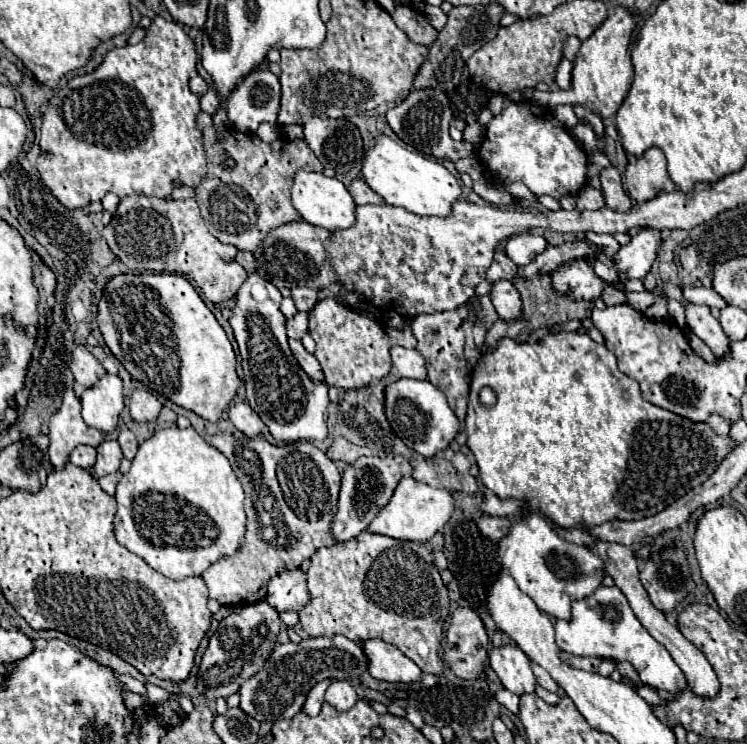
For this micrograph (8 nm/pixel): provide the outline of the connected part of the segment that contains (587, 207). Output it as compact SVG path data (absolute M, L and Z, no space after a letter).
M586 185L578 193L578 207L576 207L578 211L598 211L598 209L604 209L604 207L606 207L606 201L602 197L602 191Z

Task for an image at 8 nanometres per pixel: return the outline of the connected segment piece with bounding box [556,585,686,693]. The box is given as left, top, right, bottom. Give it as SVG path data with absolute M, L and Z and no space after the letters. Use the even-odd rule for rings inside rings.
M600 585L592 595L580 601L572 601L572 619L556 621L556 645L572 655L630 661L634 663L640 681L660 691L676 693L686 687L686 679L680 667L672 661L670 653L640 625L618 587Z

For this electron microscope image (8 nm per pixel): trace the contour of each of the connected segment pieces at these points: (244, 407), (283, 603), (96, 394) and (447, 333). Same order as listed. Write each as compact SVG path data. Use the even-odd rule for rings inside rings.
M236 401L228 407L230 421L238 431L246 437L258 437L262 433L262 419L254 413L254 409L246 401Z
M302 569L296 571L284 571L272 579L268 585L268 599L266 599L276 611L300 611L304 603L308 603L306 593L306 573Z
M102 375L100 381L82 393L82 417L90 427L102 433L116 429L118 417L124 409L122 379L118 375Z
M464 305L464 307L458 307L456 311L444 311L436 315L416 315L416 319L412 319L412 325L410 325L418 341L416 349L426 361L428 381L446 393L452 409L456 407L458 397L468 395L468 369L464 359L464 329L462 329L462 323L468 317L468 313L470 309L468 305Z

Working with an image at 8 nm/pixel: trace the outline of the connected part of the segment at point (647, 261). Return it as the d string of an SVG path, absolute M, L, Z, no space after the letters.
M640 229L628 245L620 247L616 255L616 269L620 271L620 279L644 279L658 257L662 241L664 239L658 229Z

